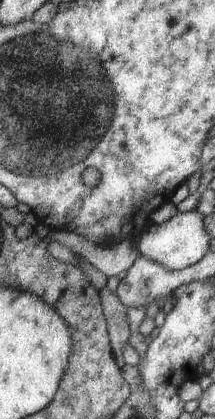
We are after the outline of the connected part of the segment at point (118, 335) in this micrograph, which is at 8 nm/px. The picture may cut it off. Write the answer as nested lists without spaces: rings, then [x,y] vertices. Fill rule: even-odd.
[[[106,285],[99,290],[101,305],[107,322],[107,329],[115,352],[116,360],[121,364],[124,361],[122,350],[129,344],[128,307],[118,298],[117,293],[111,292]]]

